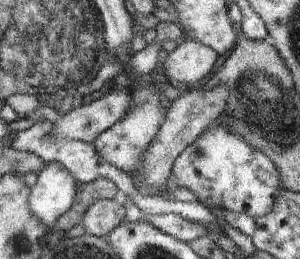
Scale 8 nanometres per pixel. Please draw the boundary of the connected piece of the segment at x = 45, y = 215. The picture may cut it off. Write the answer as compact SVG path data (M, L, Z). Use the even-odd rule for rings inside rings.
M49 162L38 175L27 203L31 213L45 227L54 230L54 223L73 207L79 181L63 167L63 163Z

